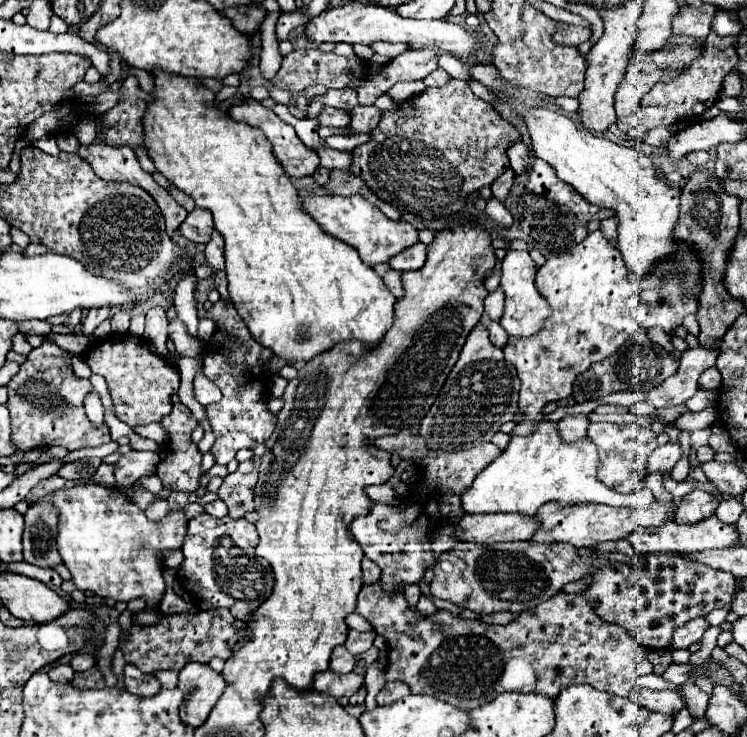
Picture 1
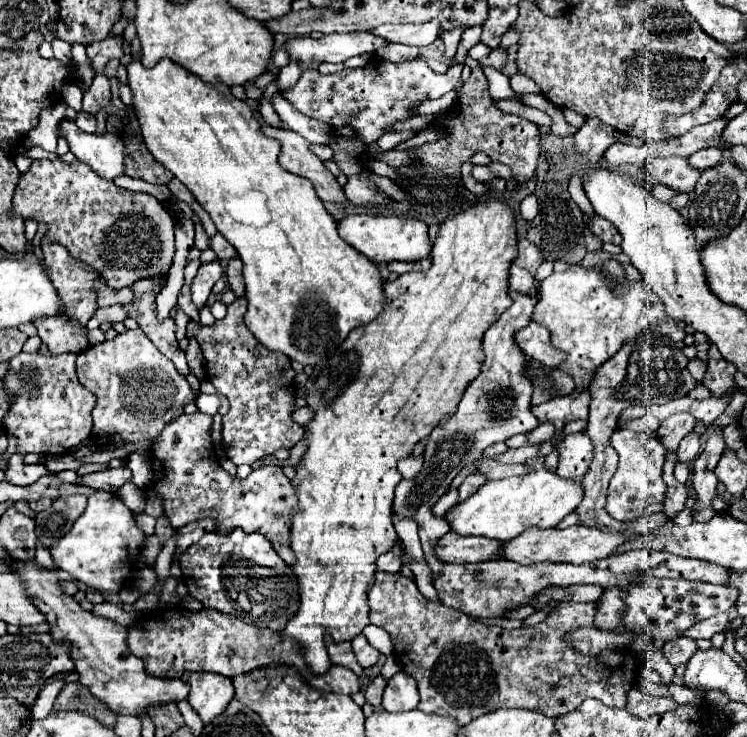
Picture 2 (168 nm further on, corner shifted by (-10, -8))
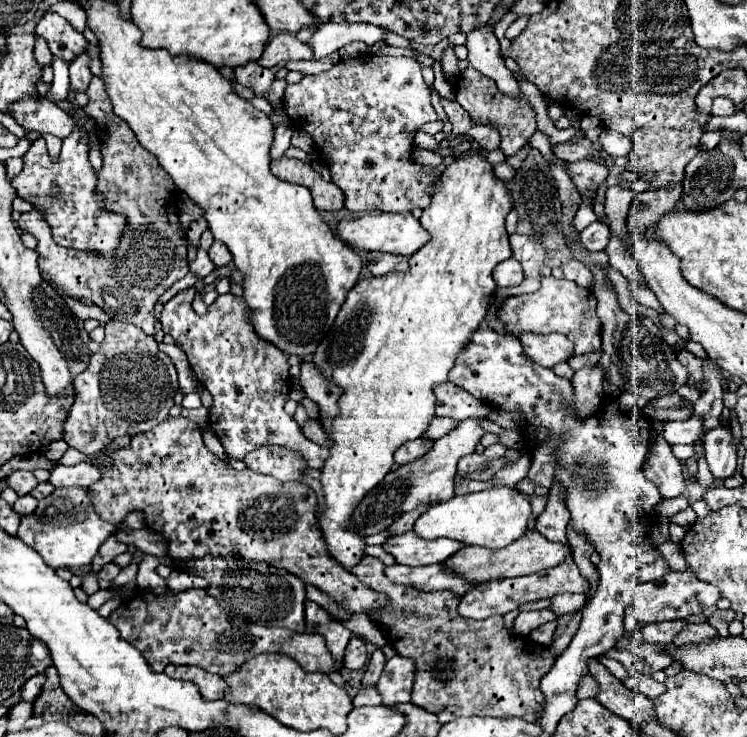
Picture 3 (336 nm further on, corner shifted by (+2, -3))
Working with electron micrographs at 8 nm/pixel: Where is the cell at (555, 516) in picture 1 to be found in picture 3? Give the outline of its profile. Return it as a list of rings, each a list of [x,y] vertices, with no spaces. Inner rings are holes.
[[[528,530],[520,540],[508,544],[508,548],[500,550],[490,550],[490,548],[460,548],[450,560],[444,562],[444,568],[450,568],[454,574],[460,574],[464,580],[472,582],[490,582],[490,580],[504,580],[504,578],[516,578],[516,576],[526,576],[534,572],[542,572],[546,568],[558,566],[564,558],[568,556],[568,548],[556,542],[546,540],[542,534],[536,530]]]

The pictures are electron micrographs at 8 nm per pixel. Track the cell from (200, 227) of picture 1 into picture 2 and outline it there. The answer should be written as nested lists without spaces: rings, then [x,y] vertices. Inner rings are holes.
[[[216,233],[212,239],[210,239],[210,249],[218,255],[218,259],[222,261],[228,261],[232,257],[236,257],[236,249],[226,241],[226,237],[222,233]]]

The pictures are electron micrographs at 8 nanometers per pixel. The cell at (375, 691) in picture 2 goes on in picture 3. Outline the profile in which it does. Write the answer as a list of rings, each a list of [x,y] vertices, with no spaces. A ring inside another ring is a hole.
[[[378,648],[378,650],[372,654],[370,662],[368,662],[368,668],[366,668],[366,672],[364,672],[362,684],[364,684],[364,686],[374,686],[374,684],[378,682],[380,674],[382,674],[384,664],[386,664],[386,656],[384,656],[384,652]]]

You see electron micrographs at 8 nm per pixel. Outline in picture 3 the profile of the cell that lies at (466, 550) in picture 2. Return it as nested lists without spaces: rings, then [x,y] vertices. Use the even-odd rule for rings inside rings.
[[[414,532],[392,536],[382,544],[382,548],[394,556],[396,564],[404,566],[442,564],[458,552],[460,546],[462,544],[456,540],[418,540]]]

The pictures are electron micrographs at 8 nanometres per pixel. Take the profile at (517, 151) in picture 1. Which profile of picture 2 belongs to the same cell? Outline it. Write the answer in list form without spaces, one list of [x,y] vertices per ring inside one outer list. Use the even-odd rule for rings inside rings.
[[[530,193],[522,203],[520,203],[520,215],[524,219],[534,219],[538,215],[538,197],[536,193]]]

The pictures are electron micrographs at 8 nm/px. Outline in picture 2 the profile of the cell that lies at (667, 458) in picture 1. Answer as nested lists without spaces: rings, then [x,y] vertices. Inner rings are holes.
[[[692,431],[692,433],[688,433],[688,437],[684,437],[680,441],[676,457],[680,463],[692,463],[698,457],[698,453],[700,453],[700,437]]]

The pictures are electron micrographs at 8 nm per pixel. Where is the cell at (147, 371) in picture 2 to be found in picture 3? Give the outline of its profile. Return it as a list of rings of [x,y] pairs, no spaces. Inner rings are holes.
[[[110,320],[100,350],[92,354],[88,370],[76,376],[74,386],[76,400],[64,422],[64,442],[90,456],[118,436],[142,434],[168,418],[178,392],[178,376],[152,336],[134,324]]]

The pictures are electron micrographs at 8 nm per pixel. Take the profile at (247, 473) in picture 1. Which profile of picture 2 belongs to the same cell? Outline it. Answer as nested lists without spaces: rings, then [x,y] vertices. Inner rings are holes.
[[[200,411],[192,415],[184,413],[164,427],[152,447],[152,485],[164,497],[164,513],[172,527],[178,529],[202,517],[212,517],[218,531],[240,527],[288,545],[288,525],[292,509],[296,509],[296,493],[292,493],[290,479],[278,465],[264,465],[254,469],[246,479],[232,479],[222,469],[215,445],[210,441],[210,427],[210,415]]]

